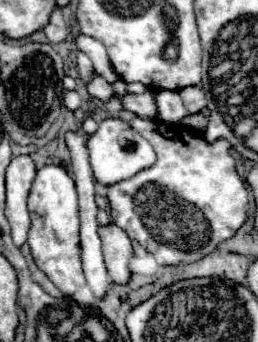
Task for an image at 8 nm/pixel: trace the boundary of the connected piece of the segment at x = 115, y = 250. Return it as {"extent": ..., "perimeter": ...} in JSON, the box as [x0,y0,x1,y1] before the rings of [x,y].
{"extent":[99,223,133,283],"perimeter":[[[113,223],[99,227],[99,237],[103,243],[103,259],[111,281],[125,283],[131,277],[129,271],[129,259],[133,257],[131,239],[123,229],[119,229]]]}

